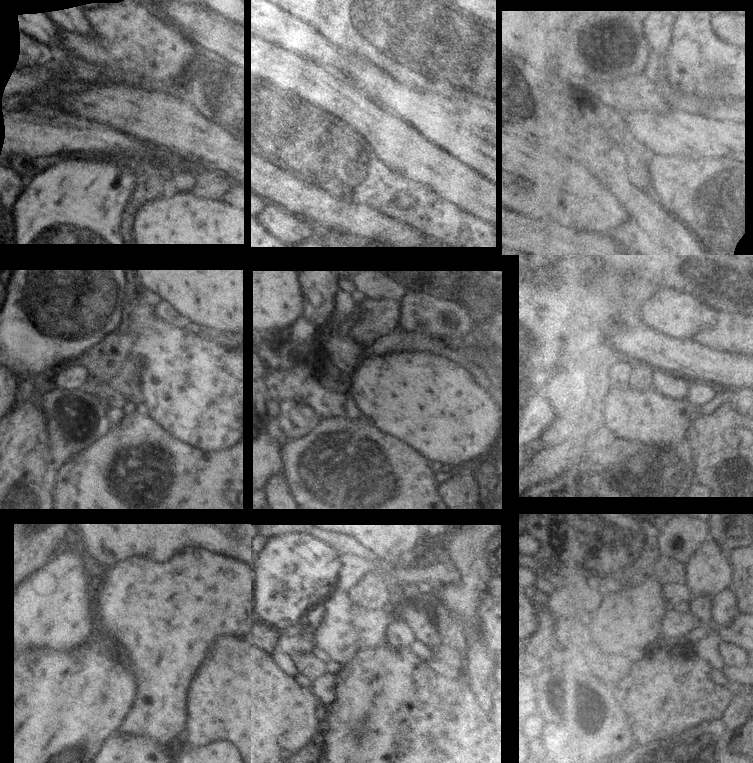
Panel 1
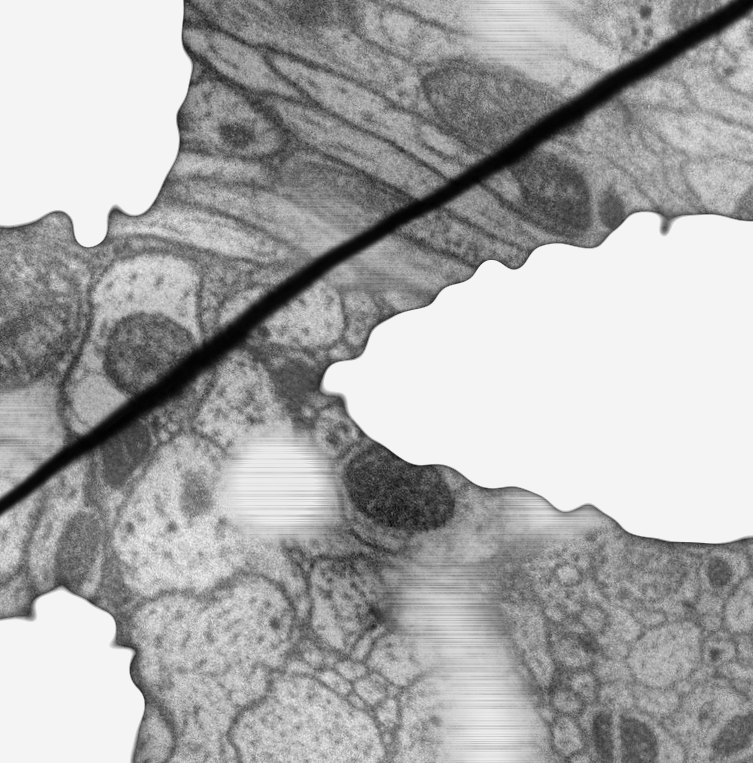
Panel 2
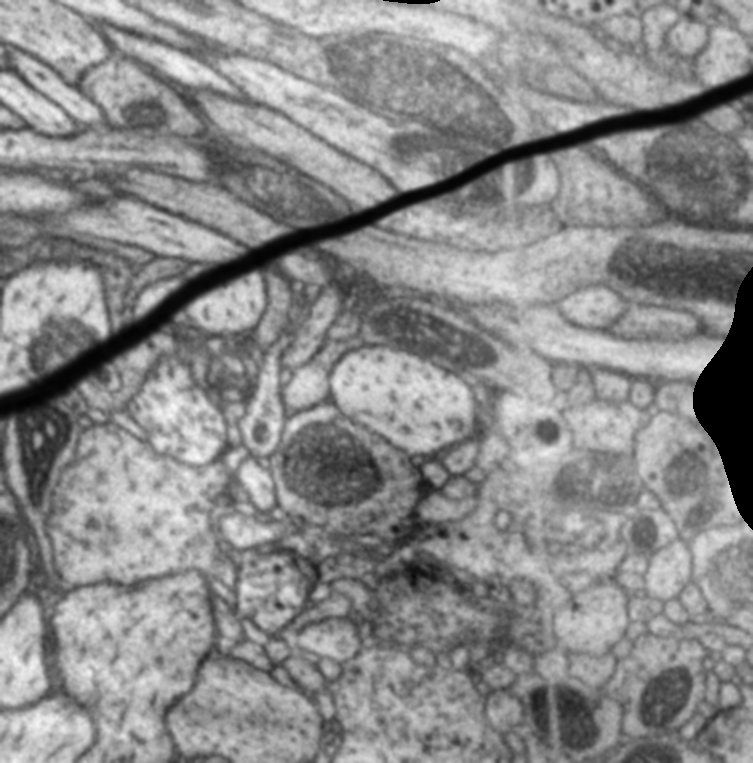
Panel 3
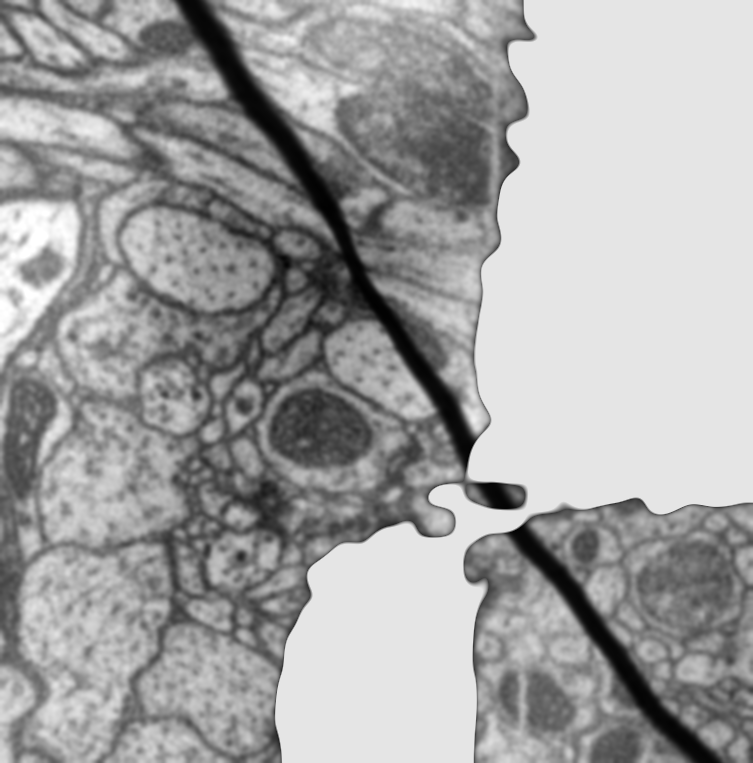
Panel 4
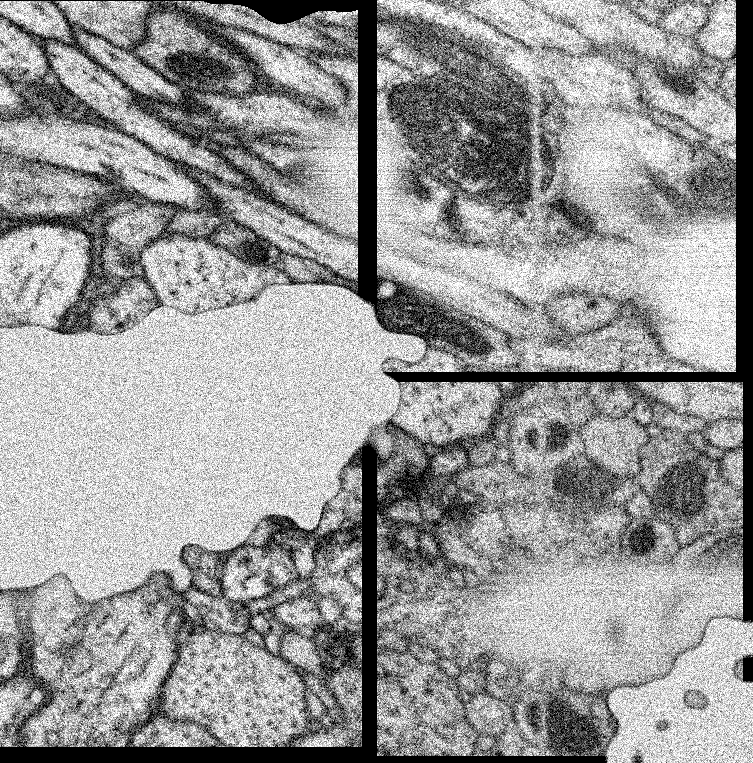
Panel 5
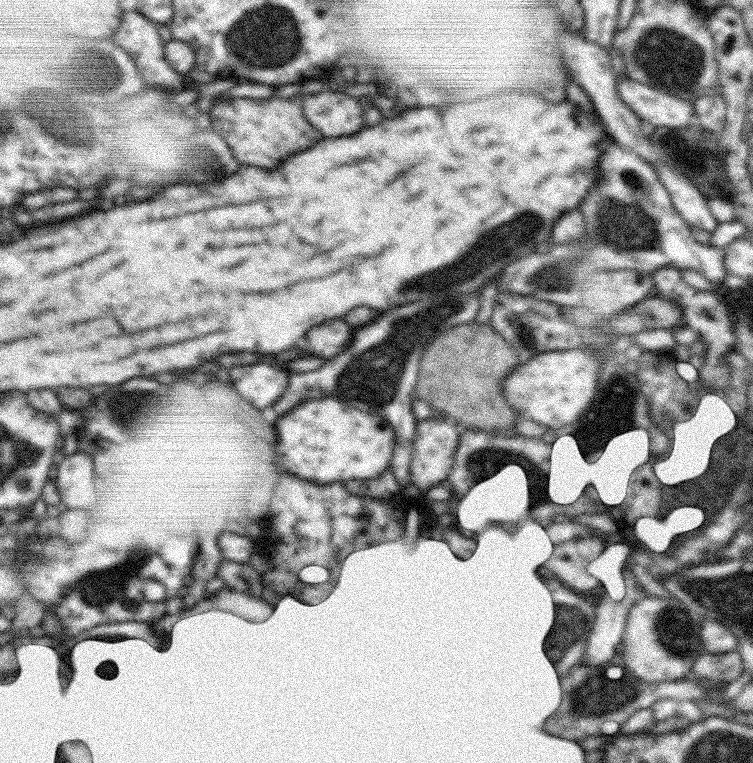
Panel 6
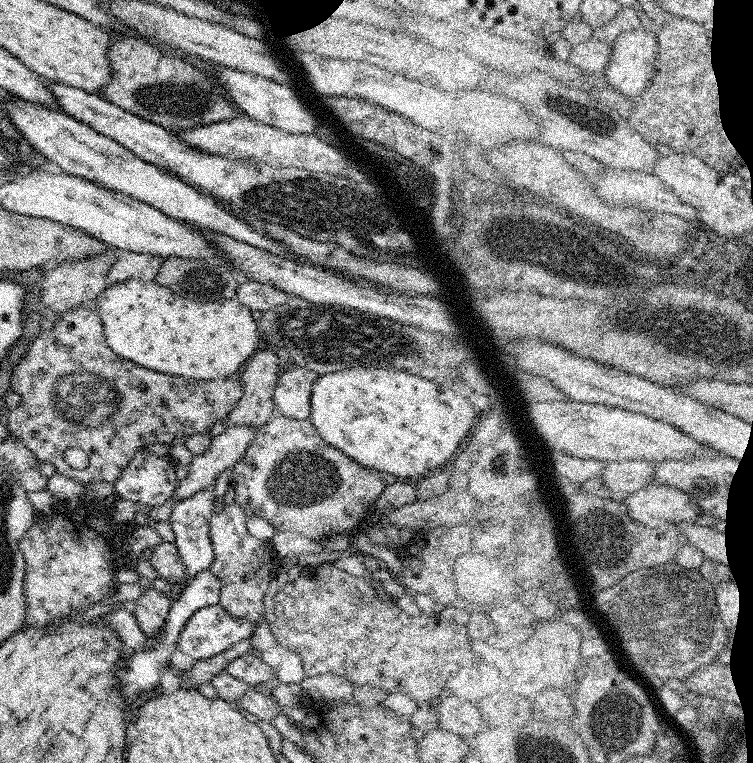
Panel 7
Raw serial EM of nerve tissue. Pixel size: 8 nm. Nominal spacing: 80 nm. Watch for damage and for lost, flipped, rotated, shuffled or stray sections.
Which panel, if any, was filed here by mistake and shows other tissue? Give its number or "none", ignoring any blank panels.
6

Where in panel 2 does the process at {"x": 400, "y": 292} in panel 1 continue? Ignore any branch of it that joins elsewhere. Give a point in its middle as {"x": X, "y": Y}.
{"x": 400, "y": 299}

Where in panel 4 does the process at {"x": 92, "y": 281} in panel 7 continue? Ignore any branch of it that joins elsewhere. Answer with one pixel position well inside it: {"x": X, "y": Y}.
{"x": 113, "y": 208}

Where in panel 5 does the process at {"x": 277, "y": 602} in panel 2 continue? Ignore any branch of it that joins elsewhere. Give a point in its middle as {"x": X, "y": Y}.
{"x": 103, "y": 629}

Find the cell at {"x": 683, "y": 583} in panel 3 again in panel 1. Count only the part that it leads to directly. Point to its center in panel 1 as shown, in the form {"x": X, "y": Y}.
{"x": 710, "y": 572}

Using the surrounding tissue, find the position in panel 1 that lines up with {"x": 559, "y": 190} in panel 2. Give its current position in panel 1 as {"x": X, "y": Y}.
{"x": 509, "y": 176}

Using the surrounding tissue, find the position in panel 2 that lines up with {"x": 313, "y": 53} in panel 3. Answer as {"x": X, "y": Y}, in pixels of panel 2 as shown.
{"x": 419, "y": 85}

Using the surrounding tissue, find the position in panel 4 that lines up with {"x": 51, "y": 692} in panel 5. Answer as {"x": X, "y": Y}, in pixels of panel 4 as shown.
{"x": 27, "y": 695}

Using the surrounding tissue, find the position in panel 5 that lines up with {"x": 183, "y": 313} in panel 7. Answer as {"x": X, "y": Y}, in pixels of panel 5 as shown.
{"x": 229, "y": 278}

